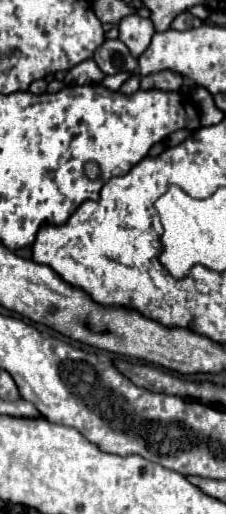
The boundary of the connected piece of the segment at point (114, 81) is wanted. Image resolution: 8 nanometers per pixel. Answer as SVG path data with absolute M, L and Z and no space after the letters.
M118 73L118 75L110 75L110 77L104 77L102 79L102 83L100 85L104 85L104 87L108 87L108 89L112 89L112 91L118 91L120 89L120 85L128 79L130 75L128 73Z

